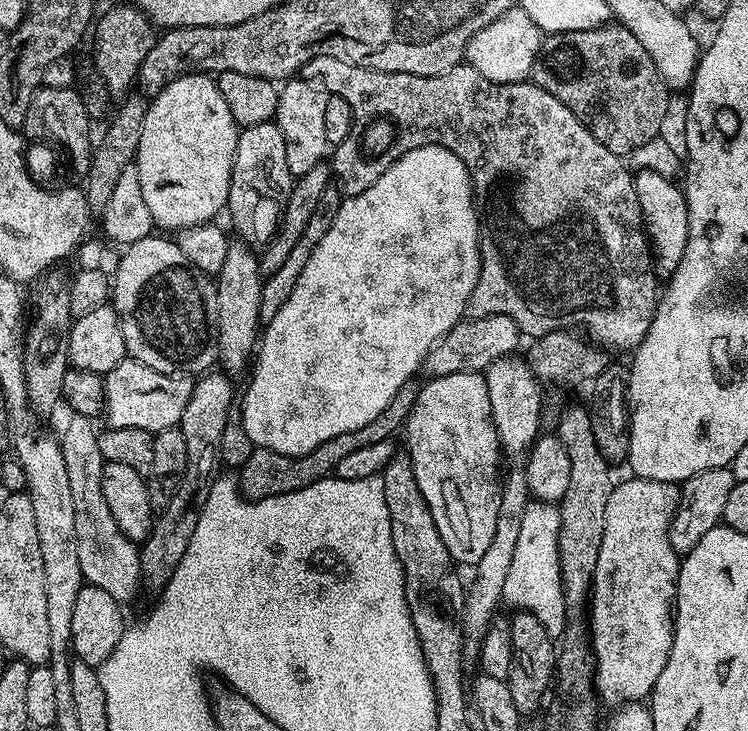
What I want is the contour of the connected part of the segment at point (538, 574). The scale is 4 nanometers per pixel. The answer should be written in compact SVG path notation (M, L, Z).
M532 500L525 510L518 544L514 549L509 577L506 578L503 599L512 603L521 613L538 618L553 638L564 635L567 621L564 591L560 585L560 555L558 554L558 530L560 510L556 504Z

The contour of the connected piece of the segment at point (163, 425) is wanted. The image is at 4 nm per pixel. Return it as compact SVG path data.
M131 358L118 362L118 366L103 373L103 377L103 415L108 416L106 424L109 428L141 428L153 434L175 428L186 410L186 402L190 402L193 385L191 379L180 374L167 376L155 372L150 370L150 366Z

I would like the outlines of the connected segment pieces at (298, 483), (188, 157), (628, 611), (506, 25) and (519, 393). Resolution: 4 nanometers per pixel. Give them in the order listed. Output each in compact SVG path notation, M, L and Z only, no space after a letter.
M413 378L404 383L402 390L398 390L398 394L390 398L390 406L386 406L386 410L382 410L382 414L378 414L374 422L366 422L366 426L358 426L358 430L350 430L347 434L338 434L338 438L329 438L327 442L322 442L322 446L314 446L314 450L306 454L291 456L278 454L269 448L253 447L252 453L245 458L244 465L240 468L240 476L238 475L240 491L250 500L302 492L306 486L319 484L325 478L331 477L338 462L342 462L342 458L349 456L352 451L362 450L362 446L371 446L373 442L392 440L395 432L399 428L401 431L408 423L408 415L411 414L422 387L421 381L418 381L419 379Z
M203 72L176 76L155 95L144 115L142 138L134 161L138 182L142 182L142 199L150 210L152 223L160 230L179 230L215 221L216 215L225 211L228 202L238 125L226 107L215 79Z
M627 478L613 487L610 494L610 502L606 502L606 530L602 530L602 550L598 550L598 566L594 566L594 578L592 579L592 594L590 597L590 620L592 616L592 628L590 624L590 648L594 653L594 692L601 696L611 706L619 706L625 702L640 702L651 697L654 682L658 682L658 674L666 670L666 662L670 658L670 646L672 645L672 621L674 619L674 605L676 602L676 579L680 573L681 557L670 546L668 531L670 522L676 513L676 507L680 501L680 489L670 482L654 482L653 480L638 480Z
M514 6L502 14L502 18L494 18L490 26L482 26L464 51L464 60L482 78L495 84L522 84L532 75L532 67L536 64L536 57L540 54L542 33L540 28L531 20L530 14L519 6Z
M511 354L497 359L484 372L487 394L490 396L492 424L499 436L501 449L507 457L523 457L542 430L542 388L536 376L529 370L527 361L518 357L519 355Z

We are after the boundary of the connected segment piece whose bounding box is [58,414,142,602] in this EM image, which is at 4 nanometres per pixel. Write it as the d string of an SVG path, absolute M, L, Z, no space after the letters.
M69 415L64 424L64 433L58 439L62 459L66 462L66 474L70 481L70 495L74 501L74 538L78 550L78 562L87 583L106 590L110 598L121 602L132 600L136 591L141 591L140 548L137 541L126 538L110 514L110 506L102 494L102 474L106 461L98 450L100 432L87 416Z

